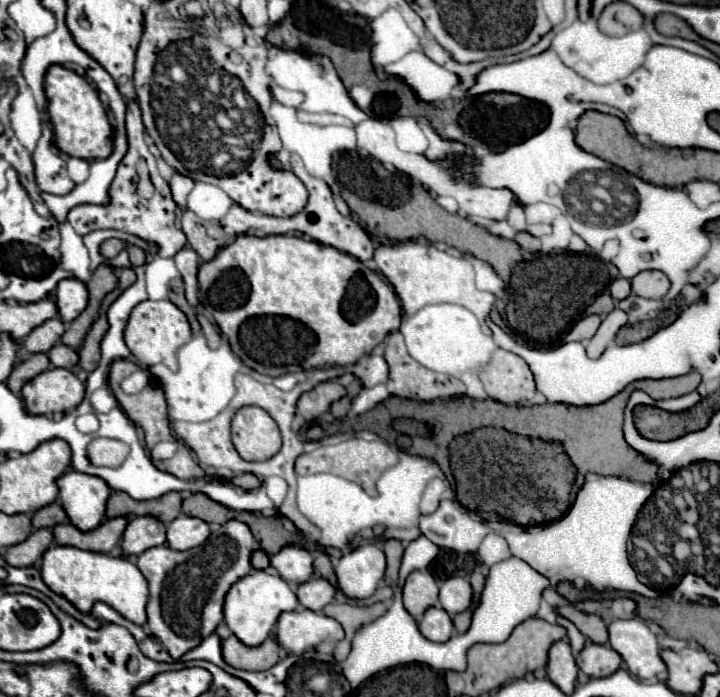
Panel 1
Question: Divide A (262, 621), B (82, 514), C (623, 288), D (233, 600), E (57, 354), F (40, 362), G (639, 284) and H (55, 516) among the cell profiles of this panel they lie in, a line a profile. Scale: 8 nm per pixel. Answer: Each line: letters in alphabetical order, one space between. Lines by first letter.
A D
B
C
E
F
G
H

